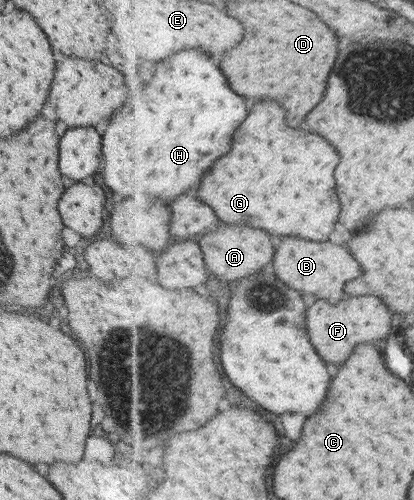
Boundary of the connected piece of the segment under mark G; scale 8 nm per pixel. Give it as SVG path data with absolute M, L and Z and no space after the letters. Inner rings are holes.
M261 102L253 108L247 126L235 136L235 150L219 160L219 166L207 178L201 200L212 206L227 224L249 224L281 236L303 236L307 240L327 242L341 216L341 198L337 194L335 172L341 164L339 150L323 136L297 132L287 124L287 110L279 102Z

